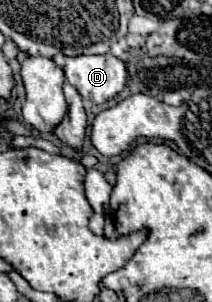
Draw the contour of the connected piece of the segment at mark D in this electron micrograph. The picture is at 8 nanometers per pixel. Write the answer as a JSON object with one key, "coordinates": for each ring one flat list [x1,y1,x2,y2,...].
{"coordinates":[[111,53,67,57,67,81,93,103,107,103,121,93,127,83,125,63]]}

